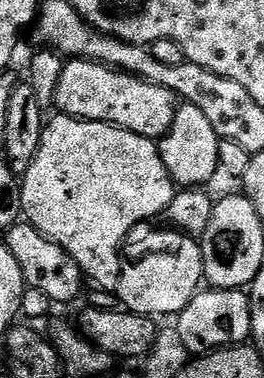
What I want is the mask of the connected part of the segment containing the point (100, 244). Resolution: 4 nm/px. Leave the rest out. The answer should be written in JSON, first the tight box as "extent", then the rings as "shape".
{"extent":[21,115,176,289],"shape":[[[55,115],[55,120],[45,125],[42,129],[42,141],[40,142],[40,150],[36,150],[36,158],[32,158],[32,166],[28,166],[26,175],[21,177],[22,181],[22,215],[36,230],[40,230],[40,234],[47,236],[52,242],[56,242],[64,250],[68,250],[68,254],[78,265],[81,266],[83,273],[87,277],[90,276],[102,288],[117,289],[120,282],[123,247],[127,243],[130,231],[137,224],[142,224],[145,220],[150,220],[153,216],[161,217],[166,211],[166,207],[172,202],[176,191],[174,179],[168,174],[168,170],[164,166],[164,162],[158,153],[158,146],[155,141],[144,138],[140,134],[132,134],[132,130],[124,130],[115,124],[105,124],[104,122],[96,122],[95,120],[78,120],[74,116]]]}

